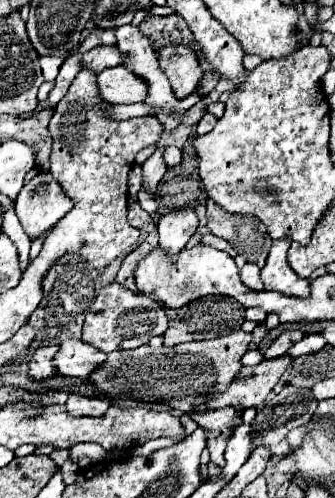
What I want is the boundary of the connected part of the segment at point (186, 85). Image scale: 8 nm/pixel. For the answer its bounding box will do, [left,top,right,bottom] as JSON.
[157,42,203,100]

